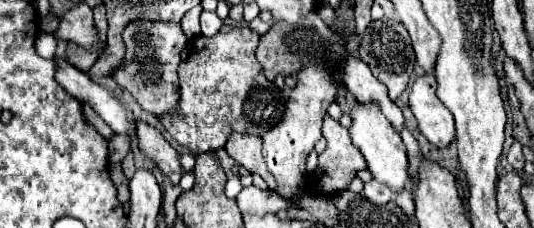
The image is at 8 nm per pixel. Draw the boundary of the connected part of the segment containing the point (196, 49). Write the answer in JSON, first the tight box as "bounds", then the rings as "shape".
{"bounds":[161,25,283,155],"shape":[[[223,25],[215,37],[197,37],[183,49],[179,65],[181,103],[179,113],[161,117],[173,139],[195,155],[223,149],[233,131],[263,135],[283,115],[283,93],[265,79],[255,57],[259,35],[247,25]]]}

